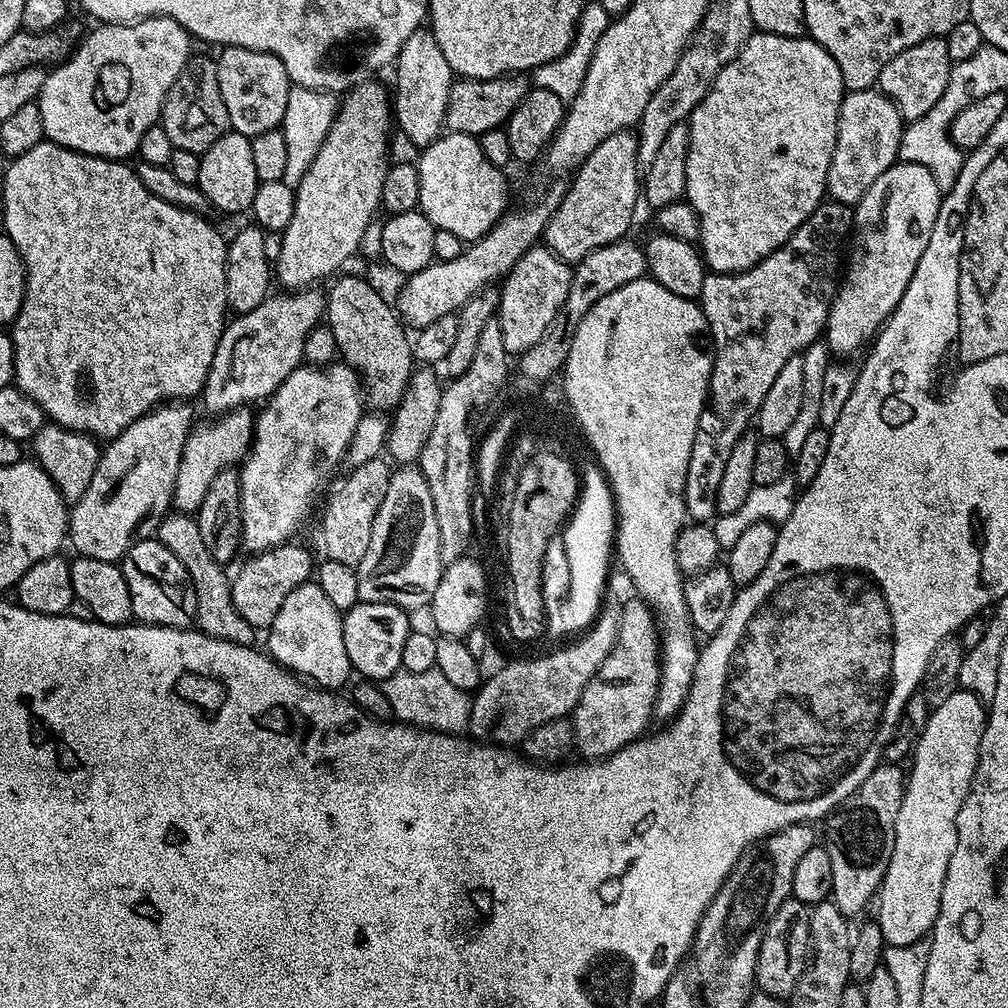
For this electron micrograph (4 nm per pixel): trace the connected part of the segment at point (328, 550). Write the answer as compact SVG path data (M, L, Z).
M384 458L362 462L362 466L352 468L349 476L336 489L333 487L327 493L328 501L320 516L320 548L324 551L323 559L342 562L355 569L360 567L370 546L370 533L374 530L378 506L382 506L382 498L386 498L386 486L393 474L393 469L388 468L387 463L389 461Z

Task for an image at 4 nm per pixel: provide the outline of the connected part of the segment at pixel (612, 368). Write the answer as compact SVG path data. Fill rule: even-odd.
M651 278L626 282L618 290L606 294L606 298L598 298L594 306L578 322L578 334L574 334L574 342L570 346L570 354L566 358L562 369L562 376L567 396L567 407L571 414L578 414L584 420L584 429L588 430L592 436L594 450L596 451L596 460L604 471L608 482L611 484L612 494L615 496L616 515L618 517L618 527L615 529L614 552L618 557L620 555L620 564L624 567L626 575L632 579L632 584L637 588L639 599L643 600L649 608L655 613L658 631L660 633L660 685L656 695L656 707L654 709L655 719L660 722L667 722L673 716L679 714L683 708L688 691L694 678L694 668L696 666L696 657L698 655L697 633L692 626L692 619L686 606L686 594L684 593L685 577L682 575L678 566L676 557L676 543L678 534L684 529L688 511L686 510L686 466L690 466L690 450L694 450L694 434L698 434L698 422L708 402L708 387L710 378L714 370L714 360L716 353L712 342L712 331L708 329L706 314L700 309L696 300L687 300L678 298L678 294L670 294L666 286L662 286L658 281Z

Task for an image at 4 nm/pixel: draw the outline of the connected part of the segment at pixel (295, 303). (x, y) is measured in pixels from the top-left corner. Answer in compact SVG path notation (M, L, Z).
M288 290L283 293L285 296L269 294L261 304L254 306L254 310L239 313L235 317L236 321L233 324L231 321L225 327L218 342L218 350L214 350L214 362L210 366L210 374L206 378L202 393L202 401L204 400L204 408L208 414L233 412L235 408L255 405L255 400L267 401L283 380L301 367L306 334L326 316L325 293L312 291L316 290Z

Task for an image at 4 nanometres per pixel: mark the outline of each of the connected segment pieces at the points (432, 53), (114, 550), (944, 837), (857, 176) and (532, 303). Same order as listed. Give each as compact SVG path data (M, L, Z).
M422 26L410 38L406 46L396 56L396 92L394 88L394 120L404 131L404 136L416 147L423 150L436 141L445 131L446 106L450 98L454 74L450 62L442 55L438 47L438 38L427 27Z
M165 402L142 418L130 422L126 430L107 441L108 448L106 444L101 451L94 478L90 478L90 486L86 486L86 494L82 494L82 498L78 498L78 502L70 508L67 539L77 548L75 551L79 555L113 562L123 561L137 537L151 533L169 515L172 495L176 489L178 466L184 453L186 438L194 427L190 405L188 402Z
M963 690L952 691L947 693L949 696L937 708L935 705L929 711L920 741L916 743L910 757L912 769L909 767L906 772L902 810L898 810L898 822L894 826L894 854L890 854L890 866L886 866L884 881L880 883L878 903L875 905L874 920L882 930L885 945L910 946L910 942L925 939L936 926L946 870L958 842L958 810L962 810L962 802L966 802L966 794L976 773L982 734L988 725L985 701Z
M867 88L848 92L840 103L838 130L834 154L830 158L827 195L837 204L855 206L874 186L874 182L891 164L897 163L900 154L900 136L906 121L890 102L890 98L879 90Z
M533 246L503 277L500 288L500 307L498 309L498 319L502 326L502 342L506 342L506 350L509 354L522 354L530 350L544 336L544 326L549 321L556 321L558 310L562 310L562 302L570 294L570 282L572 281L572 268L569 261L552 253L547 246Z

